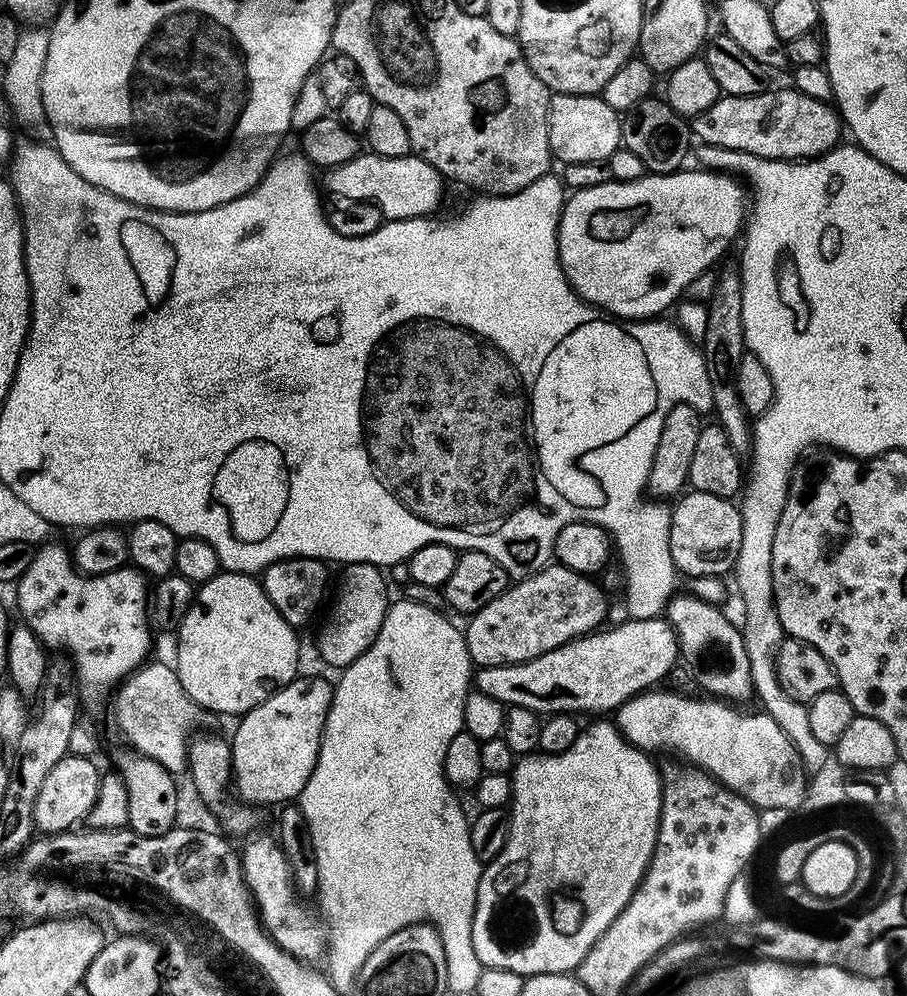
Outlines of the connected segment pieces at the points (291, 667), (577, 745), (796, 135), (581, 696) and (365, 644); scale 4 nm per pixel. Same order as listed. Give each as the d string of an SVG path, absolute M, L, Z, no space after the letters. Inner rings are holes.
M224 570L201 583L195 589L188 612L178 622L179 628L174 667L188 697L205 713L221 712L224 716L239 718L278 689L285 688L301 671L297 629L278 614L274 602L264 593L263 583L247 572Z
M596 718L593 720L596 720L593 724L585 723L581 727L578 738L574 738L574 746L570 746L570 750L562 750L558 754L540 752L519 757L515 768L510 773L512 799L506 846L502 846L498 858L487 861L483 865L478 882L474 922L472 923L474 950L485 968L514 970L519 976L525 978L540 976L543 972L550 974L575 973L582 958L586 958L586 954L590 954L594 942L598 942L598 938L602 938L602 934L606 934L606 930L610 930L614 918L618 918L618 914L622 914L622 910L626 910L634 890L638 890L638 886L646 874L648 864L654 854L660 825L662 794L664 793L661 769L656 769L656 764L652 761L655 759L649 753L643 752L641 748L635 748L631 744L611 719Z
M787 86L777 92L765 90L753 96L725 96L710 106L710 110L702 110L702 114L691 117L691 135L709 144L712 148L725 148L728 152L745 152L743 155L757 160L786 160L803 162L832 151L841 143L840 128L842 117L831 103L804 94L796 87Z
M628 618L625 621L625 624L580 636L533 660L477 667L475 687L482 694L498 698L505 706L526 706L541 714L611 713L632 697L659 685L656 683L675 666L680 656L676 630L667 619Z
M349 564L343 571L332 613L320 628L320 656L335 670L343 670L353 664L373 644L390 607L388 584L377 565Z

